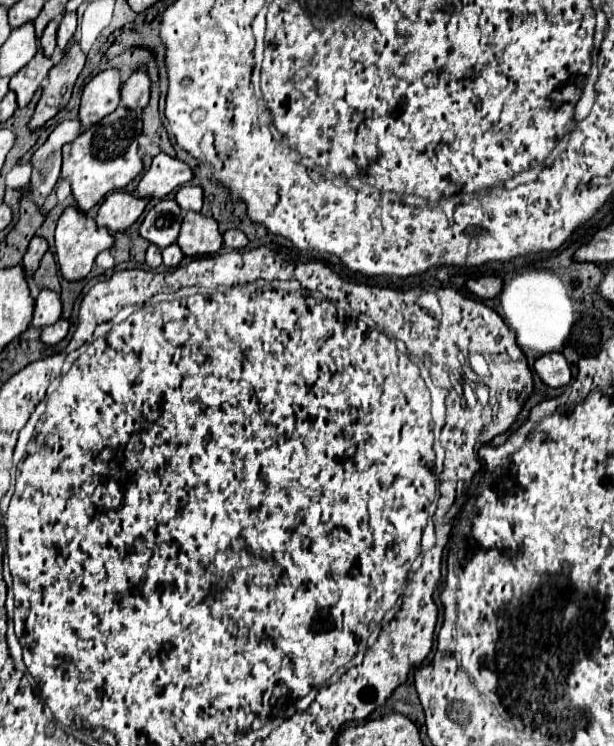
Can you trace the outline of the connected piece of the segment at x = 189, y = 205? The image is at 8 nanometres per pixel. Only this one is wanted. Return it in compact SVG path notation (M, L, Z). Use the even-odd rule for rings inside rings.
M183 186L179 188L175 202L181 206L181 210L193 210L193 212L201 212L203 206L203 190L199 186Z

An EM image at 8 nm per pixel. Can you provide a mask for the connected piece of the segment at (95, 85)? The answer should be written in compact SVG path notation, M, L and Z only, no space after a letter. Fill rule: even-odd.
M117 68L99 72L85 86L81 96L81 112L79 112L79 120L83 128L93 126L95 122L99 122L101 118L105 118L117 108L121 100L119 88L121 88L121 78Z

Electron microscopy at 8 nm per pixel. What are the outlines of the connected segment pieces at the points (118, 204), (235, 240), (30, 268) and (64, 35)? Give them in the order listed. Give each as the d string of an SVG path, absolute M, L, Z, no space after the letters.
M113 192L99 206L97 224L109 228L111 232L127 230L143 214L149 198L141 198L129 192Z
M227 230L223 234L223 240L225 240L225 246L235 248L235 250L241 250L247 246L247 236L241 230Z
M35 236L35 238L31 240L31 244L29 244L25 256L23 256L23 262L21 262L21 266L23 266L25 274L27 274L27 278L31 278L31 276L37 272L39 262L41 262L41 258L43 258L45 252L47 252L47 240Z
M63 14L63 20L61 20L59 32L57 32L57 48L61 52L65 52L69 42L73 40L75 28L77 28L77 16L75 14Z

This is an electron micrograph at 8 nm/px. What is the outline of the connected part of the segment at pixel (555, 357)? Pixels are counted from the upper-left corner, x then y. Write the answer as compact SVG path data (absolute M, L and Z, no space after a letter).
M551 352L551 354L537 358L533 364L533 370L539 374L543 384L547 384L549 388L567 386L571 380L571 368L565 356L559 352Z

